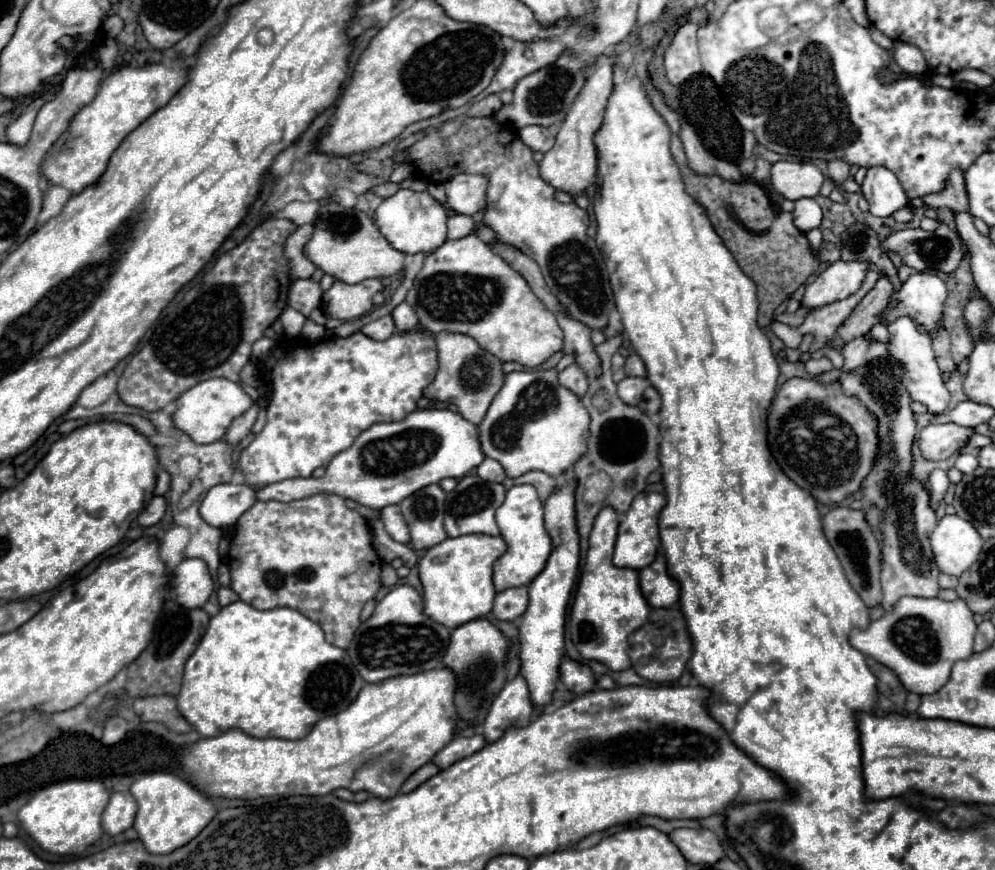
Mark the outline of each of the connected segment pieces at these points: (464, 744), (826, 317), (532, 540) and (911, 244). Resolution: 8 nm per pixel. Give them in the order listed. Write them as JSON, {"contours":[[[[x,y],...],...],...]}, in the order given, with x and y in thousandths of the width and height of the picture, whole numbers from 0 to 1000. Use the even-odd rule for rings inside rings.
{"contours":[[[[483,844],[473,846],[473,848],[457,846],[457,848],[455,848],[443,864],[437,867],[435,878],[441,880],[441,885],[447,885],[447,883],[451,883],[453,878],[457,878],[459,874],[477,867],[477,864],[483,862],[487,855],[489,855],[489,853],[487,853],[487,848],[485,848]]],[[[873,310],[867,329],[859,338],[855,338],[853,343],[843,345],[839,349],[831,349],[827,354],[821,354],[809,366],[809,370],[801,379],[803,382],[813,382],[813,384],[819,386],[813,402],[823,402],[823,400],[829,400],[833,395],[833,391],[837,389],[837,382],[841,379],[841,375],[847,372],[847,368],[855,361],[855,356],[863,349],[863,345],[881,326],[883,320],[885,320],[883,313]]],[[[518,556],[510,563],[508,577],[499,584],[497,598],[504,607],[504,618],[510,625],[510,632],[495,648],[495,671],[504,680],[516,674],[530,674],[550,646],[554,637],[554,618],[546,602],[546,579],[534,556]]],[[[944,255],[942,264],[938,267],[930,267],[926,262],[922,264],[906,264],[895,269],[889,278],[887,278],[887,287],[889,290],[902,290],[908,301],[912,306],[916,306],[922,313],[930,313],[930,310],[944,310],[950,315],[956,315],[962,310],[966,297],[970,294],[970,290],[966,287],[966,274],[960,264],[956,264],[950,255]]]]}

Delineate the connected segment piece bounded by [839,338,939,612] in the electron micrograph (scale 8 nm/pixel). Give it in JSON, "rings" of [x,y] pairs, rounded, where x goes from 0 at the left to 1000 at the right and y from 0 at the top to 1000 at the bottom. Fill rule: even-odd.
{"rings":[[[859,389],[853,393],[845,407],[849,409],[849,421],[845,425],[845,441],[851,453],[863,455],[867,464],[883,483],[883,517],[875,545],[867,552],[865,563],[873,579],[879,579],[887,586],[885,609],[889,616],[887,628],[887,653],[885,653],[885,674],[887,674],[887,701],[895,703],[899,692],[908,685],[940,687],[944,683],[944,653],[938,644],[934,628],[934,614],[942,602],[940,586],[934,582],[934,568],[928,554],[914,547],[916,540],[916,510],[922,497],[920,476],[916,474],[916,455],[906,441],[906,421],[899,411],[893,409],[891,395],[881,391]]]}

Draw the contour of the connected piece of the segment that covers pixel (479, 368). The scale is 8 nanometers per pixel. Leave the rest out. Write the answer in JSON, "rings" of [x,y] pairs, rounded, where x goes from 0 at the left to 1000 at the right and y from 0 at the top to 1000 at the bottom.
{"rings":[[[441,382],[441,384],[435,384],[435,391],[439,398],[441,423],[439,423],[437,437],[425,448],[425,455],[431,460],[457,464],[461,469],[461,476],[467,483],[481,487],[493,460],[499,455],[499,451],[506,444],[506,434],[508,434],[508,428],[504,425],[506,416],[499,409],[493,409],[489,402],[481,400],[481,395],[467,384]]]}

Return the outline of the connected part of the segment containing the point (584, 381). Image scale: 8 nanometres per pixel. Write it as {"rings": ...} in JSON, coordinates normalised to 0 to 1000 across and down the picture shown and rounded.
{"rings":[[[574,418],[566,428],[562,428],[562,441],[572,446],[574,451],[578,451],[580,455],[586,455],[590,451],[592,434],[586,428],[586,423],[582,423],[582,418]]]}

